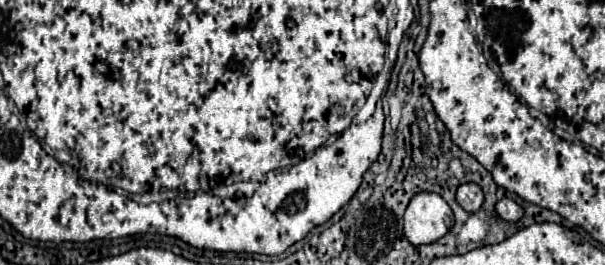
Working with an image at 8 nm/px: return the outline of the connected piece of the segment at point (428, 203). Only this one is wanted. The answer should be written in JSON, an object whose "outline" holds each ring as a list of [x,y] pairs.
{"outline":[[[432,192],[416,194],[404,214],[404,234],[410,244],[432,244],[450,232],[454,214],[446,200]]]}

